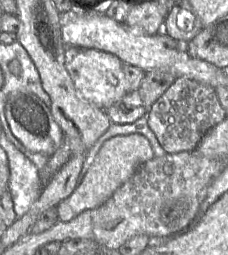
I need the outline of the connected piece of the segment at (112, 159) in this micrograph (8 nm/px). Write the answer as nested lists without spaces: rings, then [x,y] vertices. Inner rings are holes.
[[[141,134],[120,135],[106,140],[73,193],[56,206],[58,220],[69,222],[83,211],[100,207],[130,179],[140,165],[154,157],[149,140]]]

